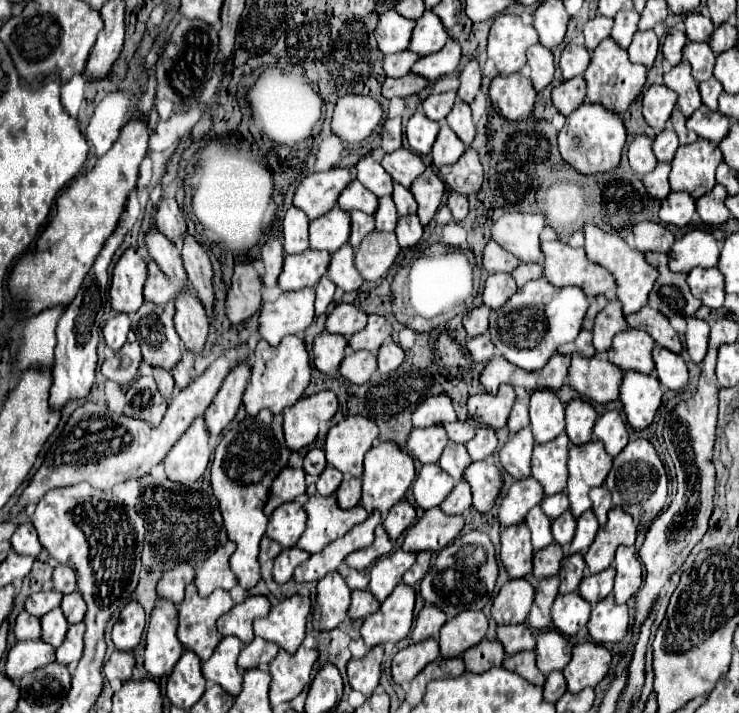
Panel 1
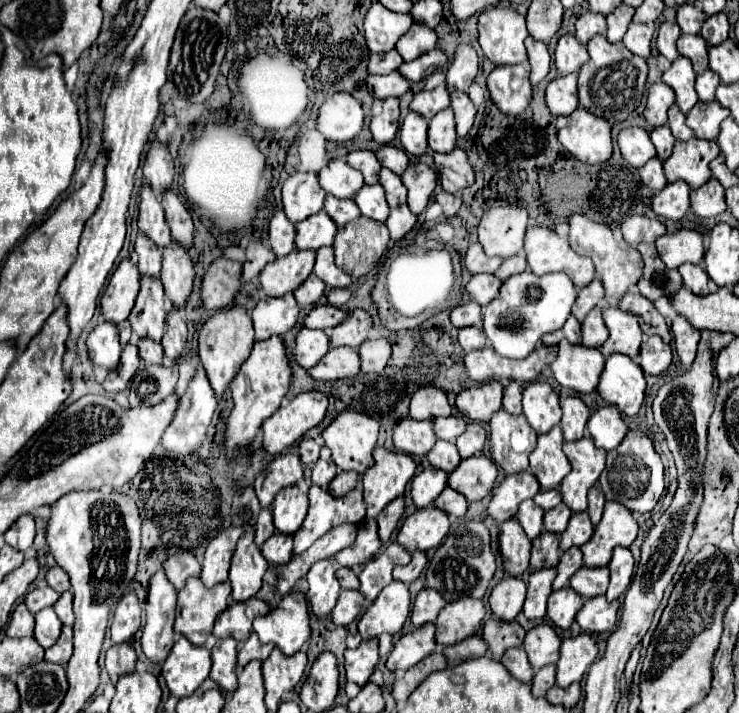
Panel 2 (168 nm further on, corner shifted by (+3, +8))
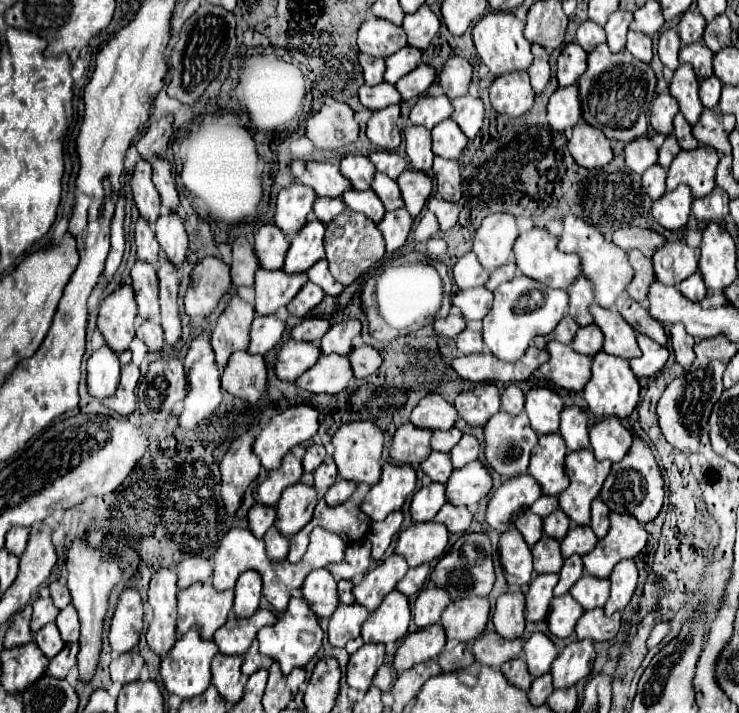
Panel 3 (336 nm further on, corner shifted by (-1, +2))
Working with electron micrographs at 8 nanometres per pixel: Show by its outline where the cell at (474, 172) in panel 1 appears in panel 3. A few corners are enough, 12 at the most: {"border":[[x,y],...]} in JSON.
{"border":[[434,158],[438,194],[448,202],[462,198],[460,164]]}

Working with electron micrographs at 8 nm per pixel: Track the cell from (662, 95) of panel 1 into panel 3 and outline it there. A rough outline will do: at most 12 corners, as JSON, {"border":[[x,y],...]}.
{"border":[[660,94],[652,104],[650,124],[658,134],[672,134],[678,102]]}

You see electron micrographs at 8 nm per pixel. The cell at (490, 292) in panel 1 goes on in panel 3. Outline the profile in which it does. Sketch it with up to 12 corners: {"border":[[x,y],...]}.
{"border":[[484,286],[456,292],[452,306],[466,322],[482,320],[492,292]]}

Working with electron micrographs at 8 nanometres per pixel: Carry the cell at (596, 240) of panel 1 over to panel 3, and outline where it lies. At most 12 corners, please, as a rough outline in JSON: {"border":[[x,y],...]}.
{"border":[[572,214],[558,250],[580,256],[594,300],[612,308],[634,270],[626,252]]}

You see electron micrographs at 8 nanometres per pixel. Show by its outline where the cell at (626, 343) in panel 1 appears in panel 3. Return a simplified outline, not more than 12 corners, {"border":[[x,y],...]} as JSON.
{"border":[[592,304],[594,324],[604,334],[604,352],[640,356],[636,332],[616,308]]}

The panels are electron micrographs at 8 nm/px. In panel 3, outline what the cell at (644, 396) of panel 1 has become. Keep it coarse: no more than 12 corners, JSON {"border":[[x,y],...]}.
{"border":[[598,352],[584,386],[596,416],[630,416],[640,386],[628,360]]}

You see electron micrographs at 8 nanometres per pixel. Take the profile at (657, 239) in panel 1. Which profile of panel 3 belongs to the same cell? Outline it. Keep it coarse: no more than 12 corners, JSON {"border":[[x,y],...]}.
{"border":[[634,226],[618,228],[612,242],[652,258],[664,236]]}

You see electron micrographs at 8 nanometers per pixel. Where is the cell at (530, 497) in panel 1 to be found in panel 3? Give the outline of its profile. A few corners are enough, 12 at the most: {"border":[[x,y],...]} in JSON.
{"border":[[530,474],[506,480],[490,498],[486,522],[496,532],[542,496]]}

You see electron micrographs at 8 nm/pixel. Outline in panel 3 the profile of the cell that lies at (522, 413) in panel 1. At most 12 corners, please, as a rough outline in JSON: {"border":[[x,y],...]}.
{"border":[[516,384],[502,392],[502,410],[516,416],[524,410],[524,392]]}

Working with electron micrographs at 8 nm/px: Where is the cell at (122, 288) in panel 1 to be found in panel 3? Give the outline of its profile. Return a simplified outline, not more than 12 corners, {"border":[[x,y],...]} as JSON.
{"border":[[130,286],[102,300],[96,326],[112,352],[134,338],[136,304]]}

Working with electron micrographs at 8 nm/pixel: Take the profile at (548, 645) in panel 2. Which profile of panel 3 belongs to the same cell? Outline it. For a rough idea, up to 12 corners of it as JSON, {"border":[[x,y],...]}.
{"border":[[532,634],[524,644],[530,676],[546,674],[556,646],[546,634]]}

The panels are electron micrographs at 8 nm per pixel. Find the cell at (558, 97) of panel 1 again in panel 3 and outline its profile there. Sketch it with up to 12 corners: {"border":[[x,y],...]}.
{"border":[[578,86],[558,88],[548,122],[566,132],[580,122]]}

